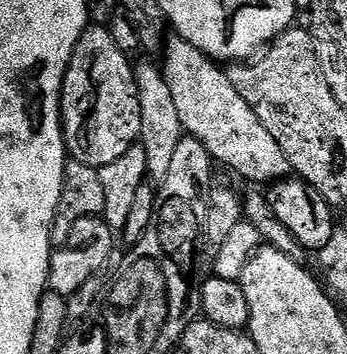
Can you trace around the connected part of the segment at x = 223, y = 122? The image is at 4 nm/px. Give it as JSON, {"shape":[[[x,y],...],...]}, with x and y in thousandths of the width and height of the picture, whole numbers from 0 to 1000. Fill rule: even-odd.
{"shape":[[[513,99],[478,113],[467,161],[464,198],[522,347],[548,384],[565,387],[605,427],[611,446],[666,455],[677,441],[703,444],[712,466],[695,469],[689,489],[712,511],[781,517],[818,508],[821,494],[841,486],[810,415],[784,407],[761,427],[758,444],[744,432],[746,398],[778,401],[781,384],[752,350],[752,336],[732,322],[729,302],[718,302],[718,291],[706,291],[706,280],[686,266],[683,246],[660,234],[651,198]]]}

